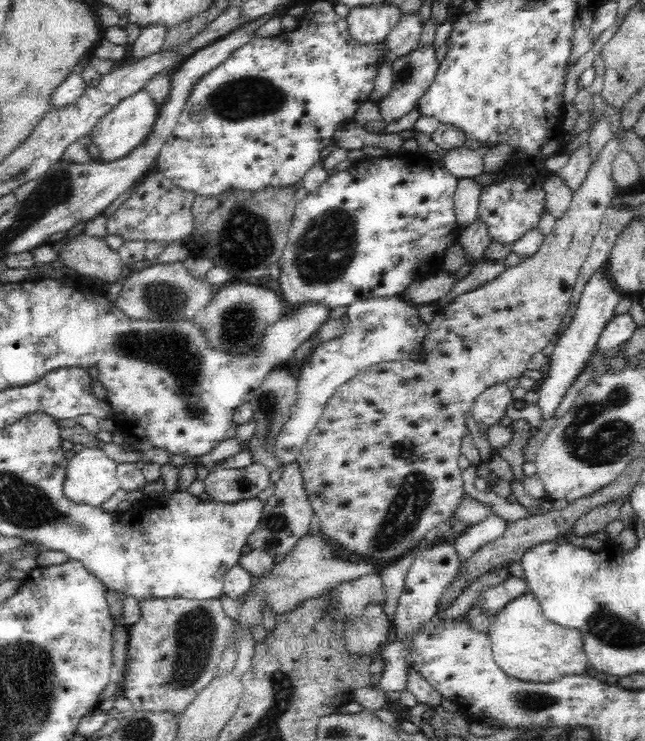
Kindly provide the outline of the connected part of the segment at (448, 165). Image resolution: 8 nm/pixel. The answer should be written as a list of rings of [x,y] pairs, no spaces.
[[[468,147],[454,148],[445,154],[445,169],[457,179],[472,179],[484,173],[483,156],[485,152],[484,147],[476,150]]]

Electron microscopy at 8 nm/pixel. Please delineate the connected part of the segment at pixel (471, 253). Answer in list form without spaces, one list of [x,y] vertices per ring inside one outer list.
[[[478,218],[470,226],[460,229],[456,242],[463,248],[467,261],[485,260],[485,252],[491,243],[488,225]]]

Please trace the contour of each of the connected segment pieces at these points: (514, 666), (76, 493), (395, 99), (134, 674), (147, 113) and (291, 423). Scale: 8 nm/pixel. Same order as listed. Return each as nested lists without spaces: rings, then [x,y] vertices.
[[[526,592],[518,596],[518,598],[512,600],[507,606],[504,606],[504,609],[499,610],[494,617],[488,635],[491,637],[491,649],[493,650],[495,663],[512,678],[527,680],[528,682],[548,683],[556,682],[562,676],[582,675],[586,673],[589,660],[583,649],[582,633],[550,622],[542,614],[538,600],[531,592]]]
[[[77,448],[77,454],[68,461],[66,468],[66,478],[63,484],[63,493],[66,495],[66,499],[76,504],[100,507],[120,489],[117,464],[114,460],[110,460],[103,451],[97,448]]]
[[[433,43],[425,47],[420,45],[412,52],[393,58],[394,86],[391,94],[385,97],[377,105],[380,108],[381,118],[386,122],[395,122],[408,112],[412,112],[418,104],[418,100],[428,91],[438,72],[438,58],[436,57],[436,46]]]
[[[140,598],[141,617],[129,628],[123,694],[136,711],[181,712],[206,688],[216,676],[222,654],[228,642],[233,622],[224,612],[219,598],[196,600],[190,598]]]
[[[145,89],[122,100],[116,108],[106,113],[91,130],[92,142],[96,146],[98,160],[113,161],[128,156],[153,131],[159,108],[150,93]]]
[[[400,295],[355,300],[347,306],[346,314],[349,322],[345,325],[344,334],[328,342],[322,341],[300,370],[297,399],[291,408],[288,422],[280,430],[273,453],[284,466],[297,462],[302,448],[309,440],[310,432],[322,416],[326,402],[342,384],[372,364],[408,359],[409,354],[422,345],[428,330],[428,323],[420,319],[418,307]]]

